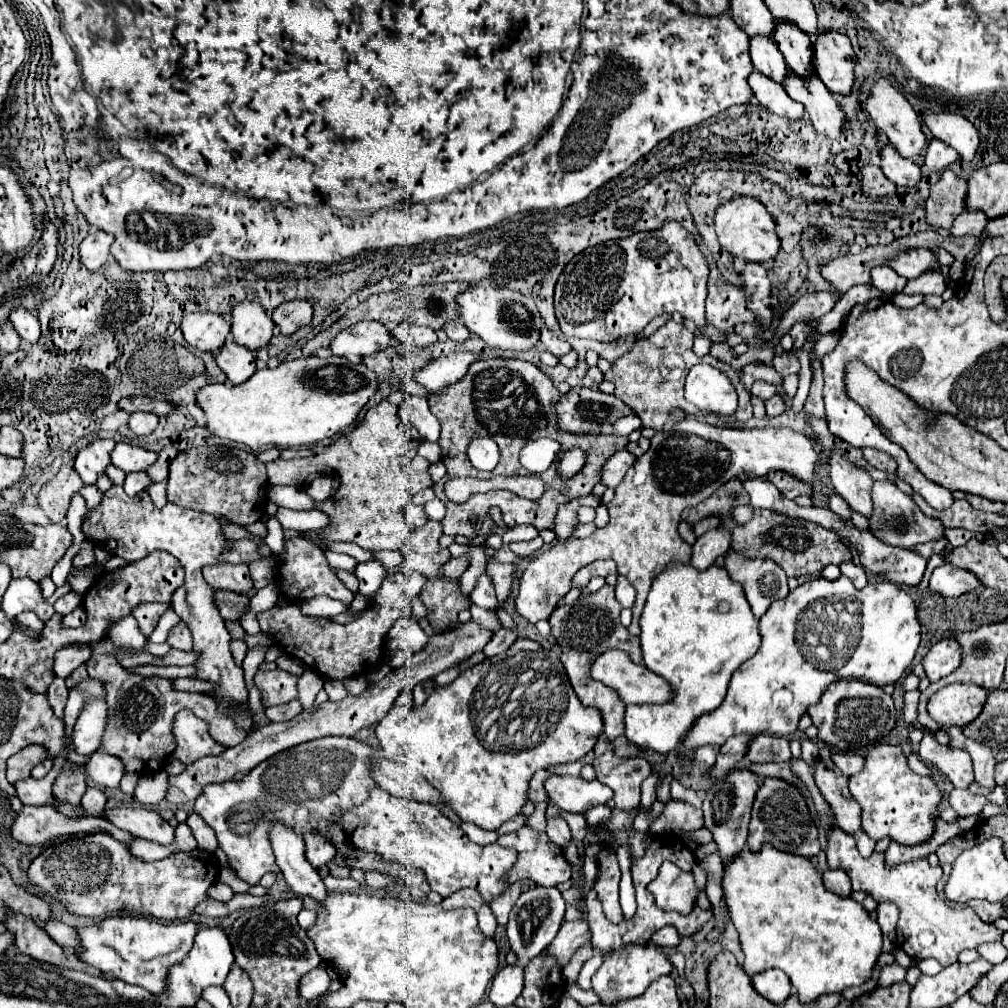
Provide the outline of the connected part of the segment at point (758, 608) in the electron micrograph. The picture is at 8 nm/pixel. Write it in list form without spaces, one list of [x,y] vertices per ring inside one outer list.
[[[729,551],[725,569],[729,577],[743,587],[757,619],[763,617],[773,601],[783,599],[789,593],[785,571],[769,559],[743,559],[739,553]]]

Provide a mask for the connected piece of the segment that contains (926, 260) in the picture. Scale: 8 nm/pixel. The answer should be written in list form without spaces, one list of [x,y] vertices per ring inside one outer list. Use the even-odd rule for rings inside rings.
[[[911,249],[909,253],[901,253],[897,259],[893,259],[889,267],[907,279],[915,279],[931,269],[939,269],[939,261],[931,249]]]

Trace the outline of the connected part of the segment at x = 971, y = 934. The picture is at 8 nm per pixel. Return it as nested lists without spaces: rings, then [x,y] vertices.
[[[835,827],[827,835],[827,861],[831,869],[843,869],[853,885],[853,891],[869,893],[877,903],[891,901],[899,907],[897,923],[897,947],[913,959],[937,959],[943,967],[957,961],[963,949],[977,949],[981,943],[1001,941],[1003,931],[993,923],[985,923],[977,917],[975,909],[953,909],[937,893],[937,881],[943,875],[941,867],[931,867],[927,859],[915,859],[897,865],[895,869],[885,867],[885,857],[873,853],[871,859],[863,859],[855,847],[855,839]]]

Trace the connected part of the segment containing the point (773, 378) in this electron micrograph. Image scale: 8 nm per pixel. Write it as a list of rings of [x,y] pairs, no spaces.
[[[747,365],[747,367],[743,369],[743,373],[741,373],[741,383],[745,385],[745,389],[751,389],[757,379],[775,385],[775,387],[779,389],[779,395],[785,399],[783,377],[781,377],[773,367],[767,367],[767,365]]]

